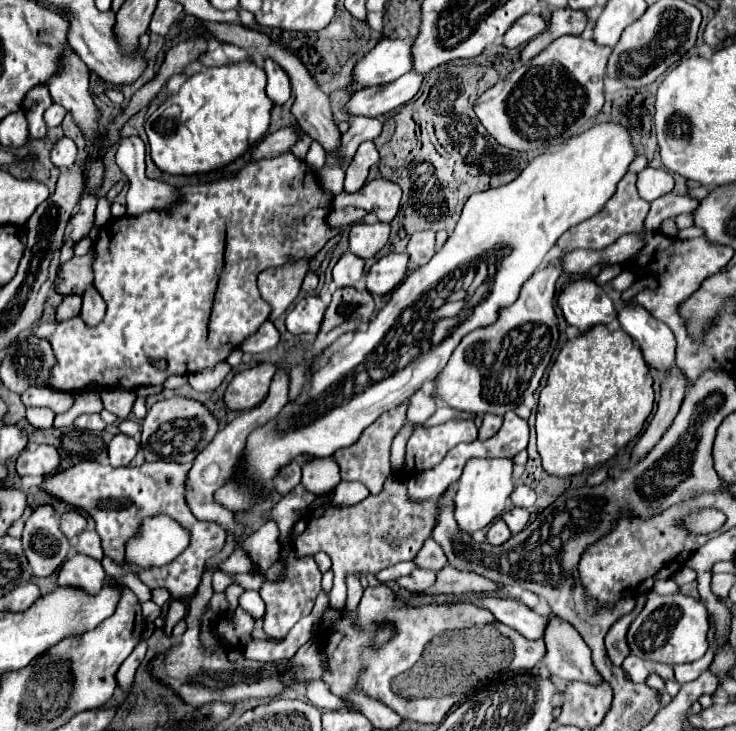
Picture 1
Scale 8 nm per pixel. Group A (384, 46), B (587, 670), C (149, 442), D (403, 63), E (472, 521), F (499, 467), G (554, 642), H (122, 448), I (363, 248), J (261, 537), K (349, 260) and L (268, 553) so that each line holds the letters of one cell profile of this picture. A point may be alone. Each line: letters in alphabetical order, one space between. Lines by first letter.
A D
B G
C
E F
H
I
J L
K

